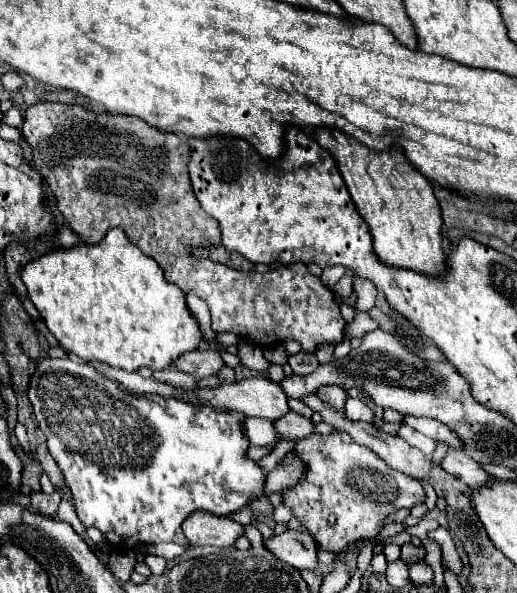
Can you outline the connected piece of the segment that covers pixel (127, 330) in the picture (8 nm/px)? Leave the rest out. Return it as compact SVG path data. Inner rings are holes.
M121 228L109 230L97 244L79 244L67 250L43 254L25 266L21 276L29 300L35 304L51 334L63 348L75 352L81 360L107 362L109 366L129 372L135 372L141 366L163 370L177 356L195 350L201 344L203 334L187 310L185 294L163 278L161 266L153 258L145 256Z

